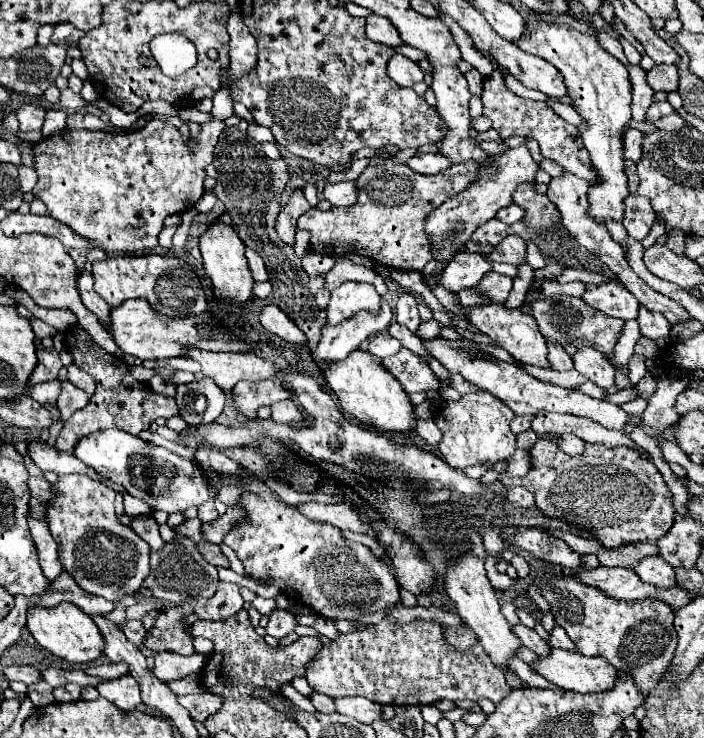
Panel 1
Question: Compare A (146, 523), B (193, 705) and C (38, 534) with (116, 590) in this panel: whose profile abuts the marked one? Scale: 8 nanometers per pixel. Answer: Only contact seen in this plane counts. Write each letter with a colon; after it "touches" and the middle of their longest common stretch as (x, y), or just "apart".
A: touches (141, 538)
B: apart
C: touches (57, 546)

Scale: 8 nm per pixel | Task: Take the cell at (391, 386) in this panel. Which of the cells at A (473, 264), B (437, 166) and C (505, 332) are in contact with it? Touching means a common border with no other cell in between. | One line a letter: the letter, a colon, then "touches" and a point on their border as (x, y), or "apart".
A: apart
B: apart
C: apart

